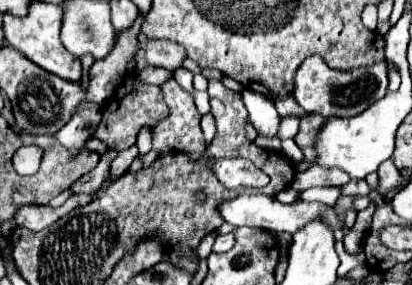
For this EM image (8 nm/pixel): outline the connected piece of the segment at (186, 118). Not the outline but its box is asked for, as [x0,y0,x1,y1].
[152,80,204,152]

